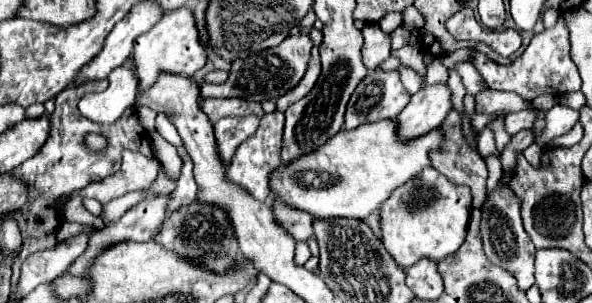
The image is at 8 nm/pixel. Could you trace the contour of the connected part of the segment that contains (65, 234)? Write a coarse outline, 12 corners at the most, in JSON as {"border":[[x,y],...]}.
{"border":[[63,221],[56,239],[61,242],[81,232],[91,235],[97,230],[91,225]]}

